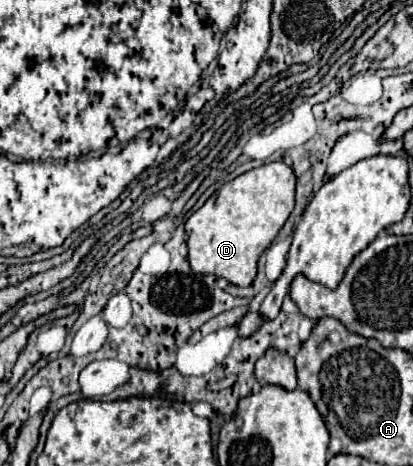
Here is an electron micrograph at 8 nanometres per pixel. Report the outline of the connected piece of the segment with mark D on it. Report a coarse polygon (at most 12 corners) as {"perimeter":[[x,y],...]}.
{"perimeter":[[285,162],[223,184],[187,222],[189,264],[249,286],[295,204]]}

